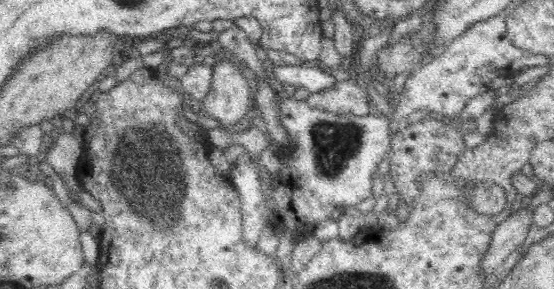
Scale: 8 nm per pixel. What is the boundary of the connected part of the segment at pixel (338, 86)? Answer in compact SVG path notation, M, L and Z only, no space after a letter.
M338 79L334 86L322 92L310 93L306 101L316 109L366 117L369 114L370 103L364 97L365 94L362 86L353 79Z

